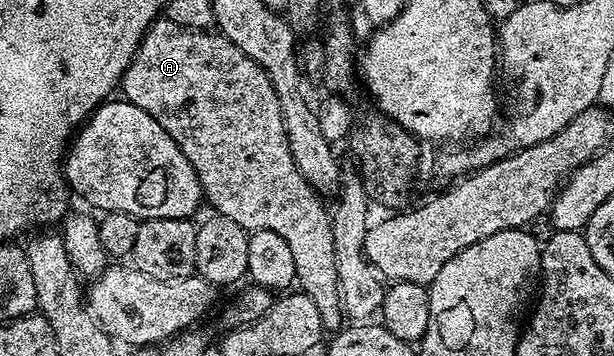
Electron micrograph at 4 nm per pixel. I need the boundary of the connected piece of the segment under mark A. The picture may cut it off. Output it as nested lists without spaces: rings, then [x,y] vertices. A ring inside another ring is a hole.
[[[157,18],[148,27],[130,66],[124,71],[122,96],[146,110],[146,114],[178,142],[182,154],[186,154],[190,166],[194,166],[198,174],[203,199],[212,203],[213,213],[230,218],[230,222],[238,222],[238,226],[249,233],[270,230],[284,239],[294,258],[295,283],[299,291],[305,292],[314,306],[318,306],[318,318],[322,318],[325,329],[332,334],[339,332],[346,317],[340,304],[332,218],[329,209],[324,209],[320,201],[323,199],[308,185],[290,154],[278,94],[274,94],[274,86],[266,73],[219,31],[187,28],[173,20]]]

